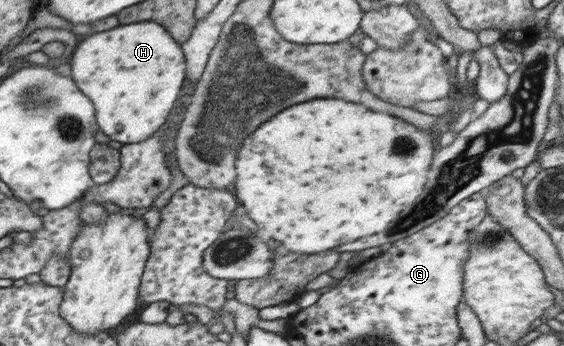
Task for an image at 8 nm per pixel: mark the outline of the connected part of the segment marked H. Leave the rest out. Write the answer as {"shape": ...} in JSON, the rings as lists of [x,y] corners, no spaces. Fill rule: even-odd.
{"shape":[[[138,22],[92,34],[78,46],[72,60],[72,78],[78,82],[78,88],[94,102],[101,131],[123,146],[147,141],[164,126],[180,96],[180,90],[183,90],[182,86],[185,86],[186,70],[187,60],[182,45],[156,22]]]}

